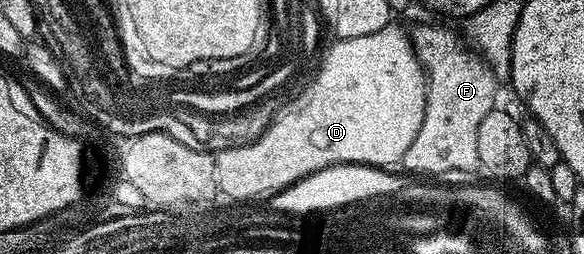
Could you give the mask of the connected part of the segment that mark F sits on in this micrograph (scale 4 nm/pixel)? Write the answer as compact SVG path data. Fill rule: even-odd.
M419 23L410 28L409 38L420 65L429 74L421 129L417 129L413 145L409 145L403 154L402 170L412 176L419 175L415 177L437 177L433 175L447 175L450 171L478 172L477 128L496 106L495 72L478 51L464 42L461 35L459 40L457 32L439 23Z

